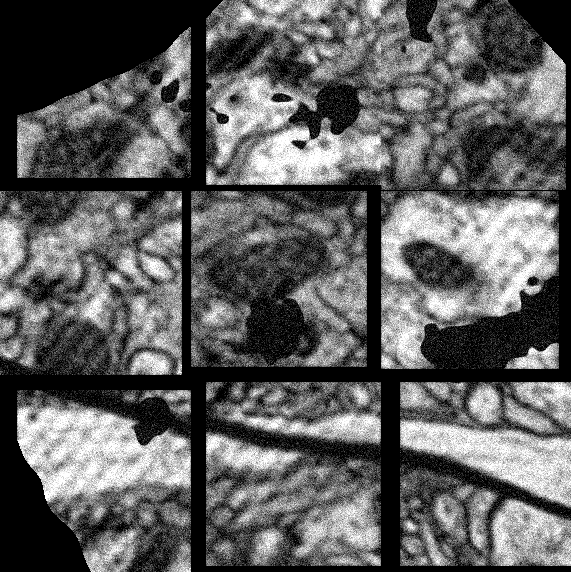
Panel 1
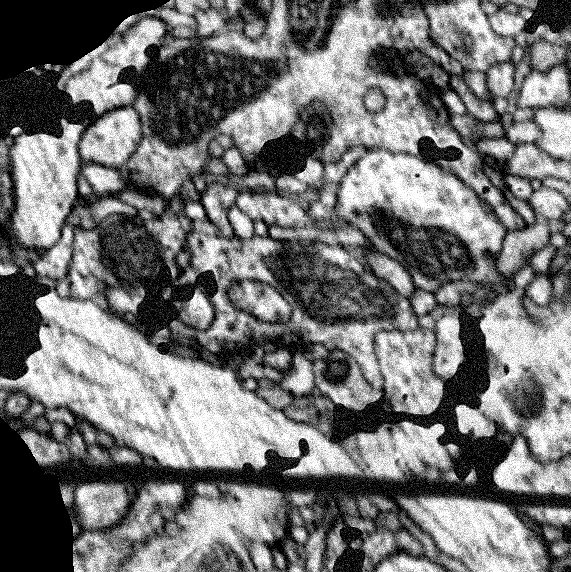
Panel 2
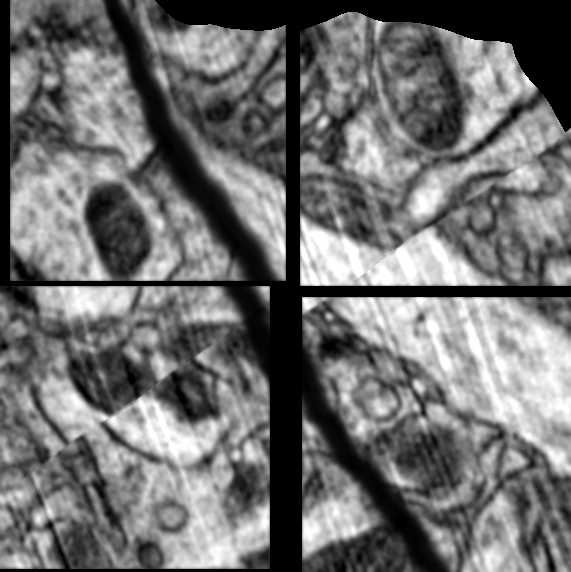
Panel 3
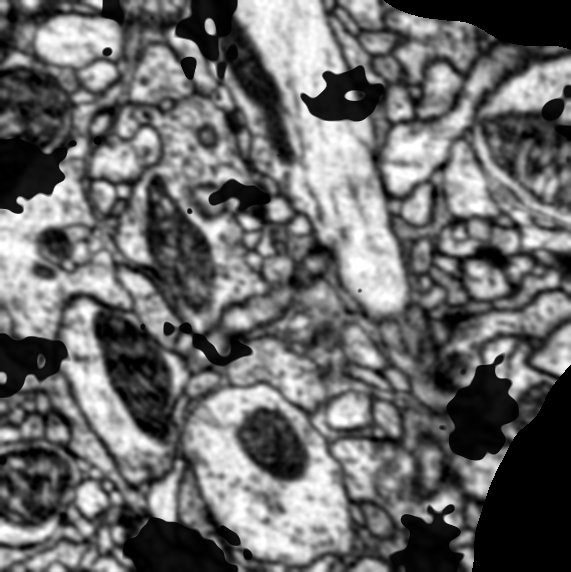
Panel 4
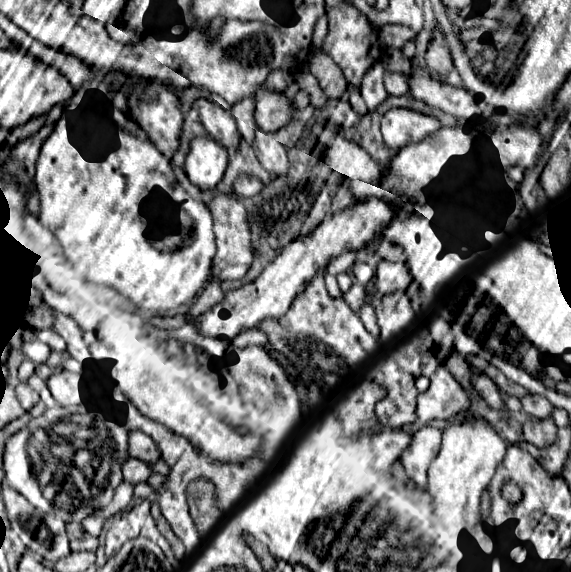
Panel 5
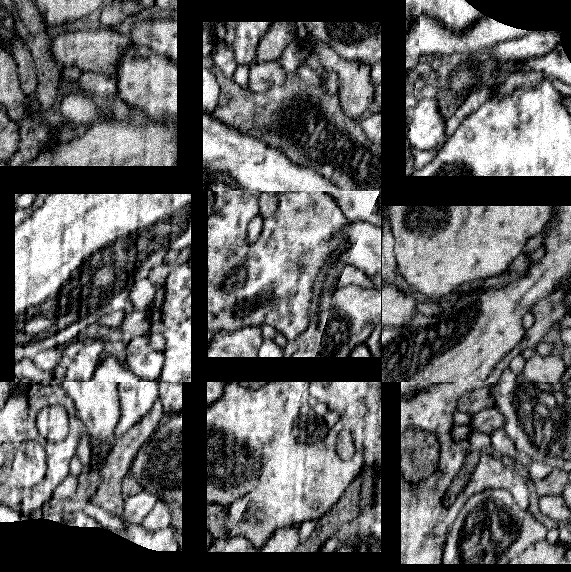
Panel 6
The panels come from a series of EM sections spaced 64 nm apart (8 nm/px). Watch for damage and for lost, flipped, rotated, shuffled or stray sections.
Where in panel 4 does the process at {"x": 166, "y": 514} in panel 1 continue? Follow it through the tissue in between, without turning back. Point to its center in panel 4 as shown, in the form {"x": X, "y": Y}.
{"x": 390, "y": 70}

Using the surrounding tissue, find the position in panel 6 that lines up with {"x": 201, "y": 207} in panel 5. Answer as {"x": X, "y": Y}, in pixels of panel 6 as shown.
{"x": 425, "y": 164}

